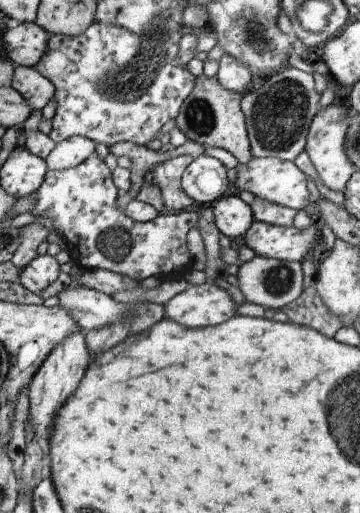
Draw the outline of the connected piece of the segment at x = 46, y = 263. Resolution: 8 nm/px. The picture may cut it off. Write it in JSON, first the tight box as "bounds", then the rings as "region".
{"bounds":[19,255,60,294],"region":[[[37,255],[19,275],[19,283],[34,294],[40,294],[42,290],[50,286],[60,275],[60,265],[55,257],[50,255]]]}

